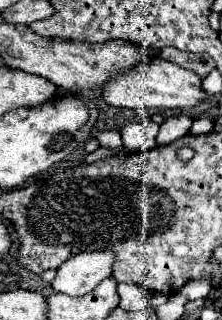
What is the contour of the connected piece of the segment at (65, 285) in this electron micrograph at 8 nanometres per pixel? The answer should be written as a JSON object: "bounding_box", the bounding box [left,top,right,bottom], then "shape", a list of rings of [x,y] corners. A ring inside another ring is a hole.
{"bounding_box":[51,251,113,297],"shape":[[[107,251],[79,253],[57,269],[57,277],[53,279],[51,287],[57,293],[73,297],[85,295],[93,291],[105,277],[111,277],[113,261],[113,253]]]}

